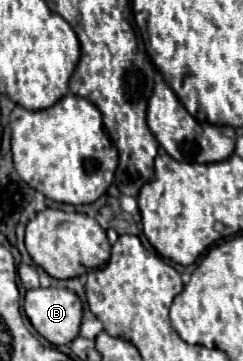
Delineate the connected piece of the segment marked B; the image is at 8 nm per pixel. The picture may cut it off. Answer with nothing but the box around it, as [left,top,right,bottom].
[24,287,82,345]

